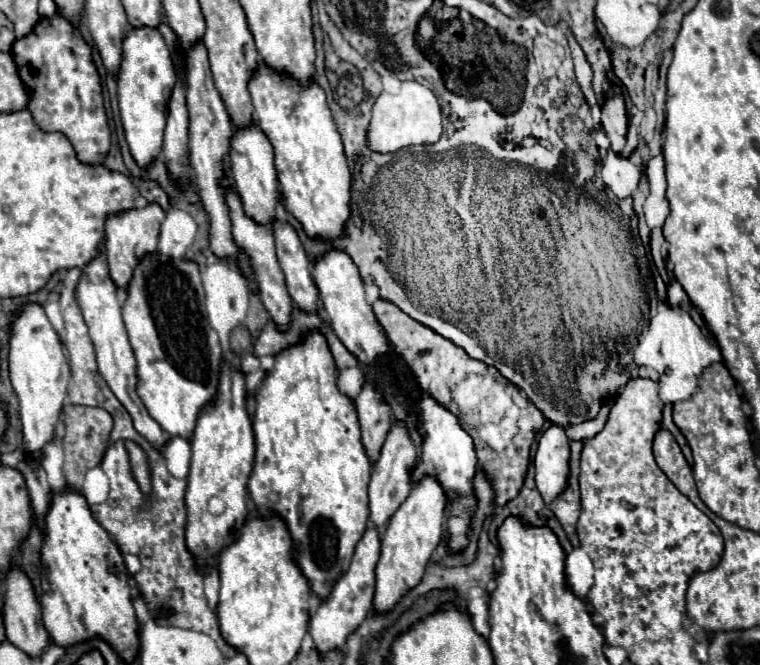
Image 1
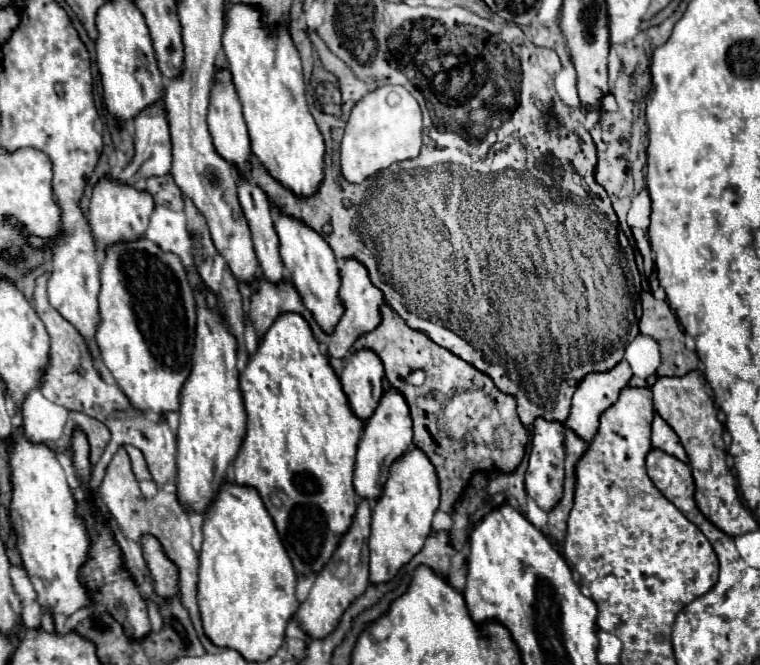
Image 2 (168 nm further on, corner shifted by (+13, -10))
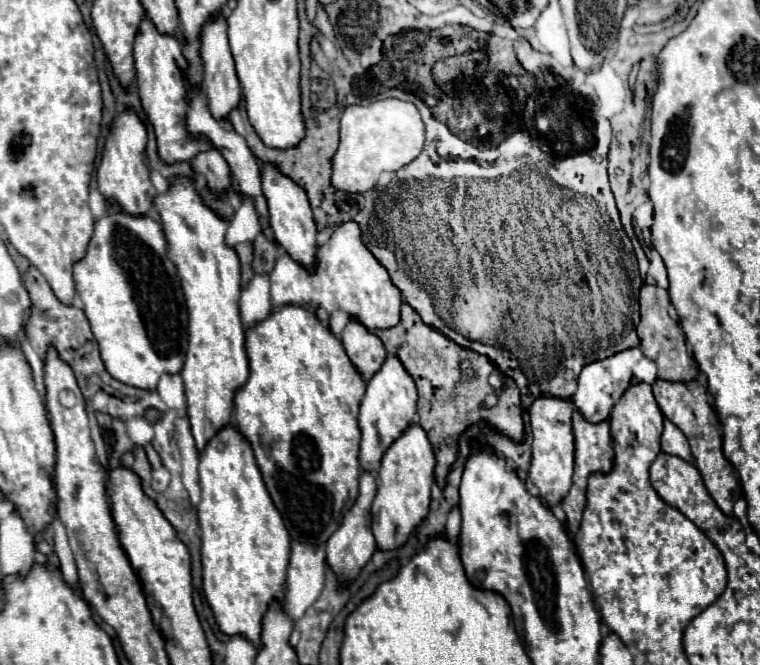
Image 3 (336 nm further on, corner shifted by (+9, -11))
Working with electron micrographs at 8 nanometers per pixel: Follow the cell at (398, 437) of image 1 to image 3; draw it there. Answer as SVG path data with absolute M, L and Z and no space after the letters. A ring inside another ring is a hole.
M388 355L380 371L368 381L358 421L362 429L360 467L362 471L378 471L386 447L390 447L390 443L394 443L394 439L416 421L416 385L396 357Z

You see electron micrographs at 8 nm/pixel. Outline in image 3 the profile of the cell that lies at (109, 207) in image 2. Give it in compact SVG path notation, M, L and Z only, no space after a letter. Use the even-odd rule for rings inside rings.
M124 111L114 119L114 127L110 135L106 137L106 149L102 155L102 161L98 165L98 191L104 199L114 199L122 211L130 211L130 215L148 215L154 205L156 189L150 181L150 171L144 163L144 151L146 147L146 127L144 123L132 113Z

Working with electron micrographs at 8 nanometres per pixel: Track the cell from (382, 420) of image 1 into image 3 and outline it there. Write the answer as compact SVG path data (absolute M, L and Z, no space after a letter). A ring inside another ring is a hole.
M350 319L344 329L342 345L364 381L370 381L374 371L378 371L378 367L382 367L386 361L386 349L382 341L354 319Z

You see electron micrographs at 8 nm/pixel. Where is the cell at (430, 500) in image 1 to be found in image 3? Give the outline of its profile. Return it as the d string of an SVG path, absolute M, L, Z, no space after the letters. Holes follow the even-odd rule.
M410 425L382 457L378 471L378 493L372 503L372 533L380 551L394 551L406 545L412 531L430 511L430 489L434 483L434 451L420 425Z

